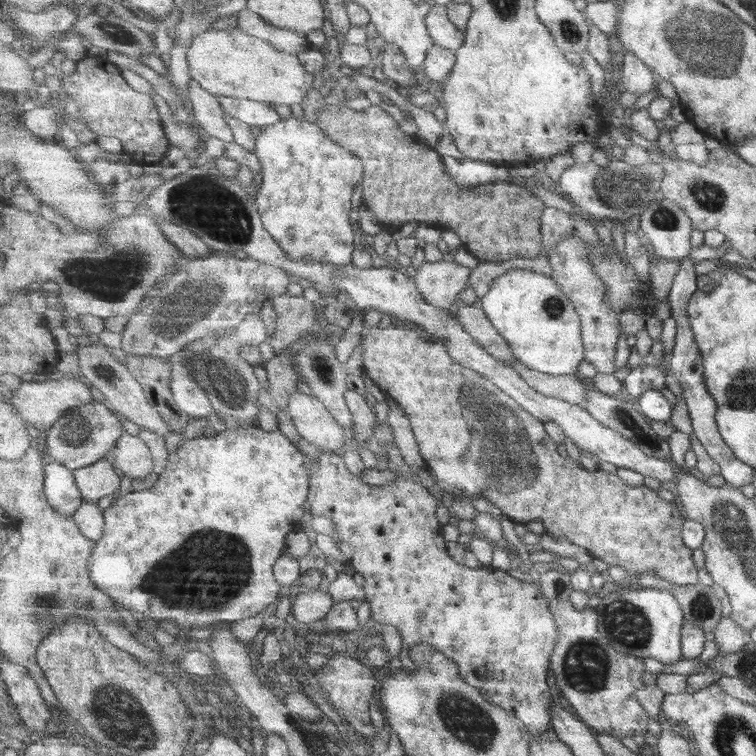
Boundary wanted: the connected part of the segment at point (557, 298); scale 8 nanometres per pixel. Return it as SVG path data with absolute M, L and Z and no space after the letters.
M513 268L492 282L489 292L479 300L479 304L495 328L511 345L514 358L524 362L529 368L553 375L577 374L579 364L586 360L580 314L576 311L572 300L552 276L533 270Z

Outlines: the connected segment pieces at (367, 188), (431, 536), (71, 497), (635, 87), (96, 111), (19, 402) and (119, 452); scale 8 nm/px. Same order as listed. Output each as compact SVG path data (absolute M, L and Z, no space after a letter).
M325 103L317 113L317 124L325 134L337 144L356 154L365 164L363 180L363 205L373 211L380 222L389 226L401 226L406 222L430 222L440 229L450 229L481 261L500 263L511 259L536 259L543 248L547 247L542 235L542 215L547 209L527 186L511 182L489 183L479 186L462 187L444 169L443 157L435 149L408 135L397 124L392 113L386 112L379 105L371 105L363 111L353 110L348 105Z
M317 448L317 449L318 449L318 450L321 450L321 452L320 452L320 456L318 456L318 461L316 461L316 462L314 462L314 461L311 461L311 460L308 460L308 459L307 459L307 456L305 456L305 470L306 470L306 471L307 471L307 474L309 474L309 482L310 482L310 484L311 484L311 485L310 485L310 491L309 491L309 494L308 494L308 505L307 505L307 507L308 507L308 508L309 508L309 509L308 509L308 512L311 512L311 514L312 514L312 516L328 516L328 517L329 517L329 518L332 518L332 519L333 519L333 520L334 520L334 521L335 521L335 524L336 524L336 529L335 529L335 532L337 532L337 542L336 542L336 545L338 545L338 548L339 548L339 549L340 549L340 550L341 550L341 552L342 552L342 553L343 553L343 554L344 554L344 556L345 556L345 557L346 557L346 558L347 558L347 560L348 560L348 561L347 561L347 563L349 563L349 564L350 564L350 565L351 565L351 566L352 566L352 567L354 567L354 568L355 568L355 571L356 571L356 572L359 572L359 573L360 573L360 574L361 574L361 575L362 575L362 576L363 576L363 577L364 577L364 580L365 580L365 582L364 582L364 583L363 583L363 587L364 587L364 589L365 589L365 592L366 592L366 601L368 601L368 602L369 602L369 603L370 603L370 608L371 608L371 618L373 618L373 619L374 619L374 620L375 620L375 621L376 621L376 622L377 622L377 623L378 623L378 624L379 624L379 625L380 625L380 624L390 624L390 625L391 625L391 626L396 626L396 627L397 627L397 628L398 628L398 629L399 629L399 632L401 632L401 637L402 637L402 639L403 639L403 646L402 646L402 653L401 653L401 654L400 654L400 656L399 656L399 658L400 658L400 660L401 660L401 661L402 661L402 666L401 666L401 668L403 668L403 669L405 669L405 670L409 670L409 671L414 671L414 670L417 670L417 666L415 666L415 662L413 662L413 660L411 660L411 656L409 656L409 652L411 652L411 648L413 648L413 646L415 646L415 644L421 644L421 642L426 642L426 643L428 643L428 644L431 644L431 645L433 645L433 646L434 646L434 647L436 647L436 649L437 649L437 650L440 650L440 651L441 651L441 652L442 652L442 653L443 653L443 654L445 654L445 656L448 656L448 657L449 657L449 658L450 658L450 659L453 659L453 662L455 662L455 664L457 664L457 666L458 666L458 667L459 667L459 668L460 668L460 676L461 676L461 678L463 678L463 679L464 679L464 681L466 681L466 682L467 682L467 683L468 683L468 684L471 684L471 686L473 686L473 687L476 687L476 688L477 688L477 689L479 689L479 690L480 690L480 691L481 691L481 692L483 692L483 693L484 693L484 694L485 694L485 696L486 696L486 697L487 697L487 698L489 698L489 700L490 700L490 701L491 701L491 702L492 702L492 703L493 703L493 704L496 704L496 705L497 705L497 706L500 706L500 707L501 707L501 708L504 708L504 709L505 709L505 710L506 710L506 711L508 711L508 713L509 713L509 714L512 714L512 715L513 715L513 716L516 716L516 717L517 717L517 718L520 718L520 719L521 719L521 722L524 722L524 723L525 723L525 724L526 724L526 725L527 725L527 726L528 726L528 729L529 729L529 730L530 730L530 731L531 731L531 732L532 732L532 734L533 734L533 735L541 735L541 734L543 734L543 733L545 733L545 732L546 732L546 730L549 730L549 726L551 726L551 725L553 725L553 724L552 724L552 699L551 699L551 688L549 688L549 684L547 684L547 672L549 672L549 669L550 669L550 668L551 668L551 662L552 662L552 654L553 654L553 653L554 653L554 650L555 650L555 649L556 649L556 646L557 646L557 643L558 643L558 633L559 633L559 632L558 632L558 626L557 626L557 621L556 621L556 616L555 616L555 615L554 615L554 614L553 614L553 613L552 613L552 610L551 610L551 609L550 609L550 606L549 606L549 600L548 600L548 598L547 598L547 597L546 597L546 596L545 596L545 595L544 595L544 592L543 592L543 591L542 591L542 590L541 590L541 589L540 589L540 587L539 587L539 585L538 585L538 584L536 584L536 583L534 583L534 582L532 582L532 581L529 581L529 582L525 582L525 581L522 581L522 580L518 580L518 579L517 579L517 578L515 578L515 577L514 577L514 576L513 576L513 575L512 575L512 574L509 574L509 573L508 573L508 571L504 571L504 570L501 570L501 569L495 569L495 568L494 568L494 567L493 567L493 566L482 566L482 567L481 567L481 568L473 568L473 567L468 567L468 566L465 566L465 565L462 565L462 564L461 564L461 563L458 563L458 562L457 562L457 561L456 561L456 560L455 560L455 559L454 559L454 558L453 558L453 557L452 557L452 555L450 555L450 554L449 554L449 552L448 552L448 546L447 546L447 542L448 542L448 541L447 541L447 540L446 540L446 539L445 539L445 538L444 538L444 526L443 526L443 525L442 525L442 524L441 524L441 522L439 522L439 520L437 520L437 514L435 514L435 512L437 512L437 506L438 506L438 505L437 505L437 504L438 504L438 502L437 502L437 499L435 499L435 498L434 498L434 497L433 497L433 496L432 496L432 495L431 495L431 492L429 492L429 490L427 490L427 488L426 488L426 487L425 487L425 486L422 486L422 485L421 485L421 484L419 484L419 482L418 482L418 480L416 480L416 479L415 479L415 478L414 478L414 477L411 477L411 476L408 476L408 477L405 477L405 478L397 478L397 480L396 480L396 481L395 481L395 482L394 482L394 483L391 483L391 484L389 484L389 485L380 485L380 486L374 486L374 485L371 485L371 484L367 484L367 482L363 482L363 480L361 480L361 478L359 478L359 476L358 476L358 475L353 475L353 474L352 474L352 473L351 473L351 472L349 472L349 470L348 470L348 468L347 468L347 467L346 467L346 463L345 463L345 462L344 462L344 459L343 459L343 453L341 453L341 452L333 452L333 451L325 451L325 450L323 450L323 449L319 449L319 448Z
M51 460L45 466L45 488L49 504L65 516L72 517L85 501L74 471Z
M624 50L622 73L618 83L623 84L627 92L633 92L638 97L654 88L655 83L651 72L652 70L639 60L633 52Z
M86 56L77 62L76 71L73 74L61 76L61 84L62 94L71 95L76 100L87 127L97 135L117 138L122 143L123 152L127 153L133 162L141 166L160 164L174 154L153 96L135 90L122 75L121 69L106 57Z
M65 378L65 380L49 380L49 382L23 382L21 388L15 389L15 394L9 403L17 410L29 427L38 431L48 431L67 412L79 411L85 405L93 403L90 388L79 379Z
M124 432L111 455L113 464L122 476L130 479L154 479L155 462L149 446L139 436Z

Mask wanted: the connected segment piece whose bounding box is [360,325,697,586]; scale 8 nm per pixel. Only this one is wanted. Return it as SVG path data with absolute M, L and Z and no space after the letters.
M391 325L387 328L375 327L365 328L362 332L360 344L363 344L362 366L363 372L371 378L372 382L381 390L381 392L393 398L399 404L403 411L407 414L410 424L413 428L417 446L423 460L426 462L426 469L433 476L435 483L444 491L453 493L458 498L478 498L478 496L487 497L493 504L496 504L504 514L513 522L527 523L531 521L541 521L546 526L546 534L551 536L553 540L565 538L573 545L586 549L592 557L598 558L605 562L608 566L620 566L628 575L632 574L637 578L641 573L652 572L658 577L665 579L667 582L676 585L695 585L697 583L697 570L693 566L689 548L684 546L683 539L680 537L683 518L679 516L679 510L675 508L675 504L669 504L665 500L661 500L657 493L643 484L641 486L631 486L629 483L623 482L618 474L609 474L601 469L597 472L589 472L581 466L579 460L571 460L568 456L563 458L557 452L555 442L549 437L548 430L540 419L531 415L524 410L516 399L509 397L504 390L501 390L494 382L485 378L483 374L479 374L476 370L465 368L462 364L455 362L452 355L449 354L442 338L434 338L424 332L413 329L405 329L405 326Z

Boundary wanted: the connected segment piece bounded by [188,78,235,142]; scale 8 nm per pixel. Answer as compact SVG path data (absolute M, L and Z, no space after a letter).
M193 78L189 81L189 86L188 98L195 122L211 137L235 142L234 132L226 121L226 112L217 97Z

